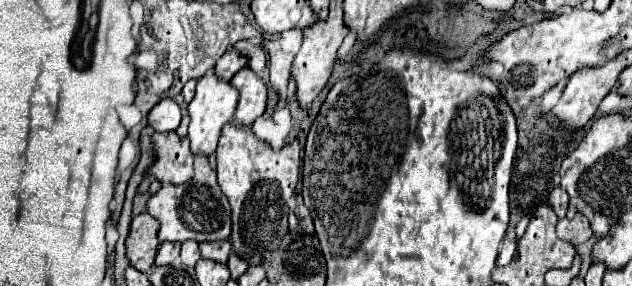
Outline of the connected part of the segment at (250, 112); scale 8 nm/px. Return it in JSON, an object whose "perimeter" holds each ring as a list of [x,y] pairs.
{"perimeter":[[[241,68],[231,84],[239,90],[239,104],[235,112],[235,122],[241,126],[251,126],[259,116],[263,116],[267,106],[267,86],[249,68]]]}

